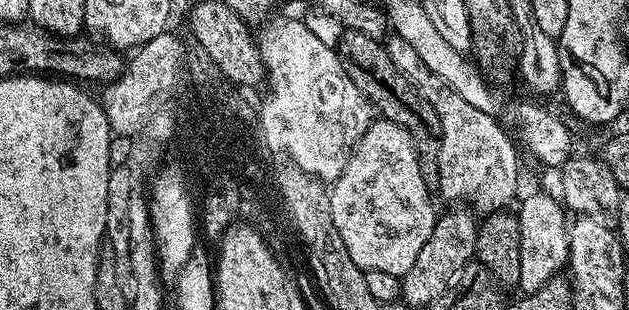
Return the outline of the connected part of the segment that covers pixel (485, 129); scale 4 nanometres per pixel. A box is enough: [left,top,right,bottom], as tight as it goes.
[386,35,520,214]

